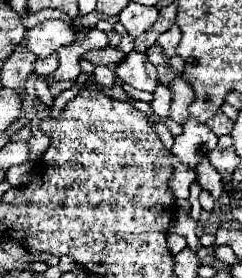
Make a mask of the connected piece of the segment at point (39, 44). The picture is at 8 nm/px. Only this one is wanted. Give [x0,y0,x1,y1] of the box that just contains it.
[25,21,75,59]

